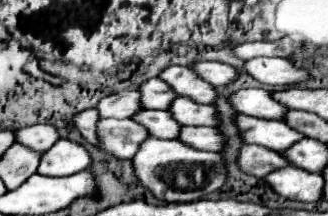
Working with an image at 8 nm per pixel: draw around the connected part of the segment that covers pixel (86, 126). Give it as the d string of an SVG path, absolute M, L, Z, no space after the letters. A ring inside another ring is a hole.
M83 110L83 112L77 112L71 120L71 124L75 126L75 130L79 130L79 134L87 140L87 142L97 142L97 134L93 130L93 126L97 124L97 110Z

